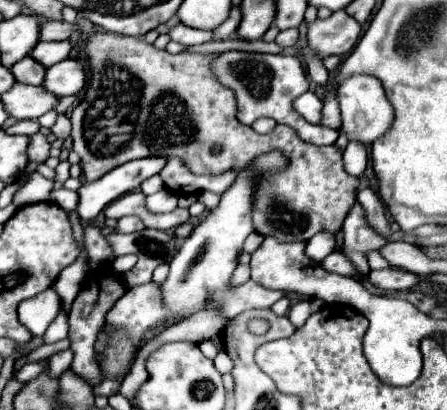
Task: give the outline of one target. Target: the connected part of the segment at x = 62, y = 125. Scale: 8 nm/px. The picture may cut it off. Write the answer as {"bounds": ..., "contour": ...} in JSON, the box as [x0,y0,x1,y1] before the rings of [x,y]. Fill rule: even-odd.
{"bounds":[51,114,71,140],"contour":[[[61,114],[59,120],[55,122],[55,126],[51,128],[51,132],[53,132],[57,138],[65,140],[65,138],[71,134],[71,122],[69,122],[69,118],[67,118],[65,114]]]}

